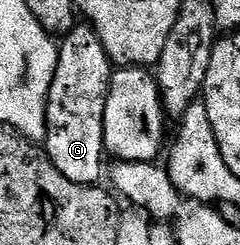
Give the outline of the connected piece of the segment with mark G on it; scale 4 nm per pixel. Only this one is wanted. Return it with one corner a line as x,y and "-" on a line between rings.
77,25
58,44
59,60
47,94
47,156
69,181
92,185
104,178
103,114
113,64
105,53
94,27

